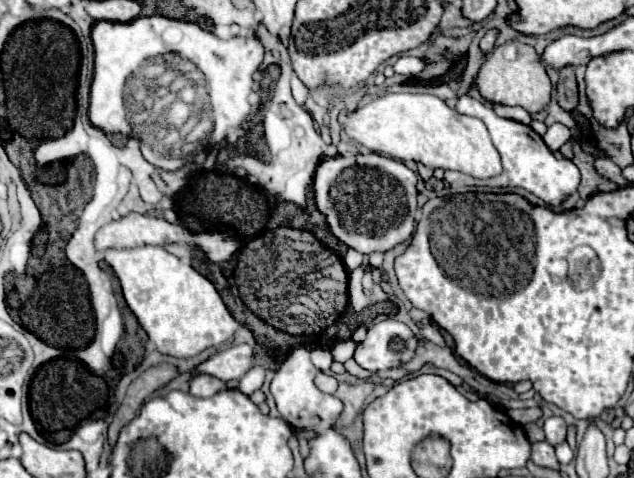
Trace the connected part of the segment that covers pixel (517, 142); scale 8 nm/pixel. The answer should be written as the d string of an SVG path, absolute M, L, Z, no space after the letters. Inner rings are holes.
M468 94L460 96L460 100L456 104L456 110L460 114L480 118L486 124L486 128L490 132L490 138L492 138L494 146L498 148L498 152L502 156L502 174L498 174L494 178L488 178L488 180L476 180L472 176L456 174L452 170L446 170L446 178L444 180L448 184L456 184L456 186L476 184L476 186L504 186L504 188L520 186L520 188L536 194L538 198L542 198L546 204L560 204L572 190L578 188L578 182L580 182L578 168L570 160L556 160L554 154L544 144L544 140L530 126L524 126L520 122L496 116L492 106L488 106L484 102L478 102L478 100L470 98Z

